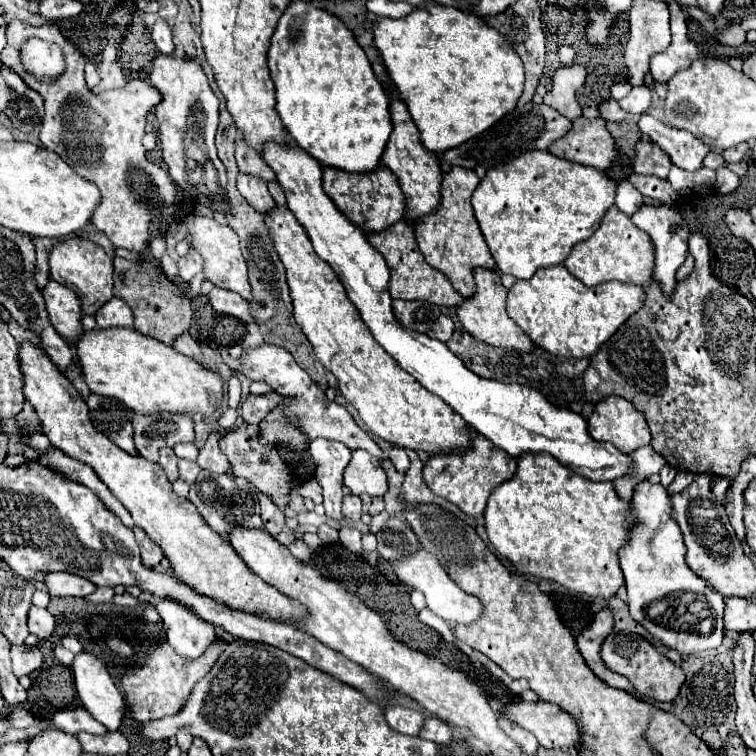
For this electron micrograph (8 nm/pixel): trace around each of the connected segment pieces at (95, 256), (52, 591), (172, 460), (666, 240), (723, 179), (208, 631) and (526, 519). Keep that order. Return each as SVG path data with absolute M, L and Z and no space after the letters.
M81 237L65 239L55 243L49 255L49 275L51 279L67 285L81 299L81 309L85 315L95 315L105 301L113 297L113 263L111 257L97 243Z
M47 573L45 585L49 587L49 595L53 597L87 597L95 591L95 585L75 573Z
M165 447L161 449L161 457L159 457L159 465L163 467L163 471L167 473L169 481L175 481L179 477L179 471L177 471L177 455L173 449Z
M643 205L633 217L633 223L643 229L649 237L651 237L651 243L655 247L655 265L653 265L653 275L651 279L661 287L663 295L671 299L673 295L673 289L677 285L677 269L683 265L685 257L687 257L687 239L689 239L689 227L687 223L683 221L683 217L671 209L669 205L661 205L661 207L653 207L653 205Z
M726 166L720 167L716 173L714 187L719 193L731 193L731 191L734 191L739 186L739 177Z
M171 597L159 599L155 607L163 619L167 643L173 645L173 649L177 649L183 657L199 657L217 637L213 625Z
M523 453L517 457L515 475L493 489L483 517L489 541L499 555L515 565L519 575L557 581L577 593L611 597L623 585L617 549L625 543L625 509L629 509L629 503L617 497L613 485L585 481L547 453Z

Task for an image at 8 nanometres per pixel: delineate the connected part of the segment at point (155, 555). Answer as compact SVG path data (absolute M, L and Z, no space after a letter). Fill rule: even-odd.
M133 527L133 533L135 533L137 545L139 545L139 549L141 549L141 559L143 559L145 567L153 569L155 565L159 565L159 561L163 559L163 551L161 551L161 547L159 547L157 543L153 543L153 541L149 539L149 535L145 535L141 529Z

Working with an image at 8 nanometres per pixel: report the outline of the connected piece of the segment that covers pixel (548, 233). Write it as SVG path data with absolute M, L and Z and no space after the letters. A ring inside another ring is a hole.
M529 151L507 165L489 169L485 179L473 191L471 203L483 237L495 259L497 271L509 273L517 279L529 279L541 267L563 263L573 245L591 237L593 231L599 227L603 213L615 201L617 185L617 181L609 179L595 167L585 167L567 159L559 159L549 151Z

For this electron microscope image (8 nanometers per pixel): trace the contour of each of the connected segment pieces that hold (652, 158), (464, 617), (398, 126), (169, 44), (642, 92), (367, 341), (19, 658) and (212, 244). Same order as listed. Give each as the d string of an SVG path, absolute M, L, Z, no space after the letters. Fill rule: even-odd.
M639 141L637 157L633 159L635 173L655 175L655 177L665 179L669 173L669 167L671 167L671 159L659 145L655 145L651 141Z
M419 549L417 553L407 555L407 557L403 557L401 561L395 561L395 563L393 563L393 571L397 573L397 577L399 577L403 583L407 583L409 587L421 591L421 593L425 595L427 607L429 607L435 615L443 617L447 623L471 625L471 623L479 621L479 617L483 615L483 605L481 605L481 601L479 601L475 595L465 593L465 591L445 573L445 569L439 565L437 557L429 555L429 551L425 551L425 549Z
M391 97L391 105L389 105L389 113L391 113L391 121L393 121L393 133L387 141L387 147L383 151L383 165L389 167L397 179L399 179L399 187L407 197L407 217L409 219L417 219L421 215L429 215L437 209L439 199L441 199L441 167L439 167L439 155L427 151L421 141L419 141L419 133L417 127L413 125L413 119L407 111L407 107L401 103L399 97Z
M157 19L153 25L153 41L161 53L171 55L173 53L173 39L171 39L171 25L165 19Z
M633 87L627 97L619 101L619 105L629 113L645 113L651 105L651 89L649 87Z
M275 207L265 219L279 259L287 269L293 317L313 345L317 359L335 375L341 395L359 411L367 429L405 449L425 453L463 451L469 445L467 423L439 397L419 385L415 377L405 373L397 361L373 341L373 335L365 329L361 317L357 317L357 309L349 305L349 297L345 297L339 277L317 257L317 253L313 253L313 245L309 245L309 237L293 213L287 207Z
M11 645L13 673L17 678L30 675L43 663L43 653L37 645Z
M189 215L185 219L185 225L193 237L195 249L205 259L205 279L209 279L213 285L217 285L221 289L229 289L229 291L239 293L245 301L253 301L249 275L247 275L247 263L241 255L237 233L229 225L221 225L211 217L199 217L199 215Z

